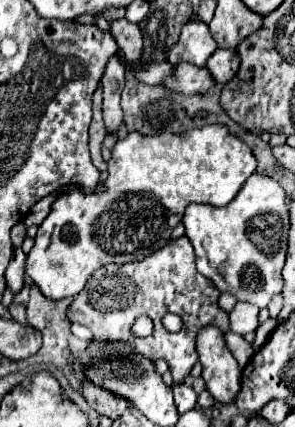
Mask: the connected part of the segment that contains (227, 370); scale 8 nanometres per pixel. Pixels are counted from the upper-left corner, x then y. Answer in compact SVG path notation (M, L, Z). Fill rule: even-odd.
M204 327L198 333L198 355L202 363L202 379L214 401L230 405L240 391L240 365L228 351L224 335L216 327Z

